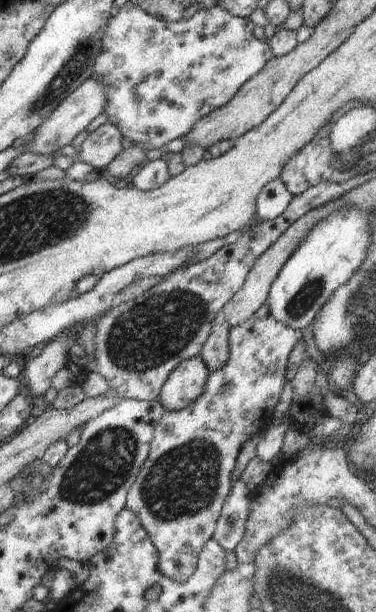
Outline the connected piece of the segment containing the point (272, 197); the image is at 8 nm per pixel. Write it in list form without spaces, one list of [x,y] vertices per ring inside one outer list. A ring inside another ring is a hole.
[[[281,178],[268,182],[256,200],[257,219],[275,220],[286,211],[292,198],[293,195],[288,191]]]

